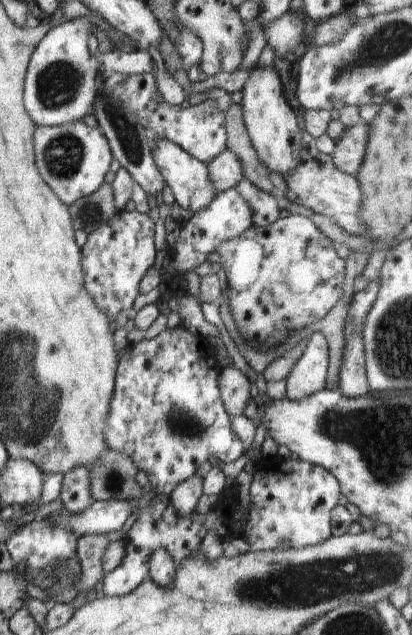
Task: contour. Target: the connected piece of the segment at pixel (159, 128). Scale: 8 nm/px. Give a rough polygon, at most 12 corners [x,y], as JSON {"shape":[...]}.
{"shape":[[112,72],[104,91],[151,134],[207,164],[227,149],[225,112],[209,99],[158,100],[152,74]]}

